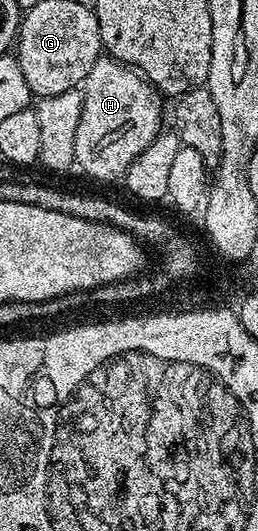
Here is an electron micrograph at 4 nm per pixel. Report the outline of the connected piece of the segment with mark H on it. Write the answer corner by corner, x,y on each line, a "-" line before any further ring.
99,58
86,75
82,93
82,109
80,110
80,126
76,126
76,154
74,163
83,168
94,180
118,180
126,175
128,166
148,150
148,146
163,131
162,103
163,97
157,88
142,75
141,72
122,64
113,58

